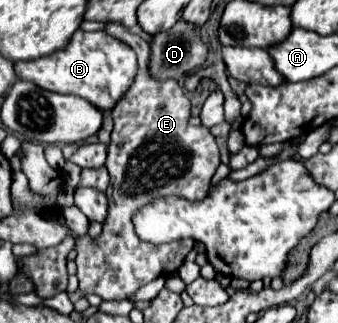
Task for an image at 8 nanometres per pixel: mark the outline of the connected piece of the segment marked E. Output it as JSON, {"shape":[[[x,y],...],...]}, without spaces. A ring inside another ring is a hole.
{"shape":[[[115,22],[107,24],[107,34],[123,40],[137,52],[139,72],[129,92],[111,112],[115,126],[105,164],[111,176],[107,190],[109,216],[103,222],[103,232],[95,242],[89,240],[87,234],[81,236],[75,262],[79,292],[97,294],[103,300],[125,300],[139,286],[159,276],[167,276],[165,272],[179,270],[185,256],[195,246],[195,240],[177,240],[169,244],[149,244],[139,240],[131,224],[133,212],[153,198],[161,198],[165,194],[177,194],[187,200],[205,198],[221,160],[213,134],[205,126],[189,124],[191,104],[177,80],[155,80],[151,76],[151,44]]]}

